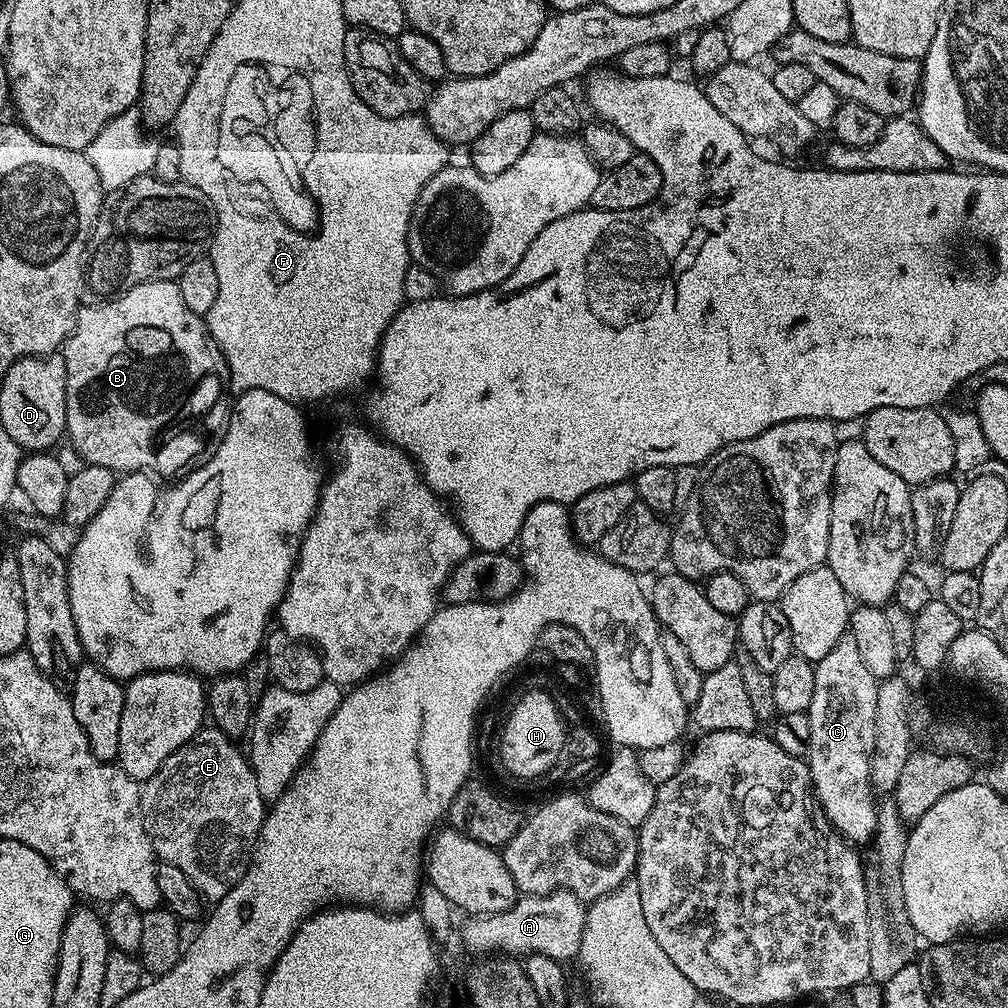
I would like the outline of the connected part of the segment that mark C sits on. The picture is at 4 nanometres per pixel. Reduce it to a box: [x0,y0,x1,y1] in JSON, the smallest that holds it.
[806,634,878,845]

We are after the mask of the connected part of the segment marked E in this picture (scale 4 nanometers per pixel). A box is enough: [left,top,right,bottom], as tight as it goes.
[140,726,266,901]

